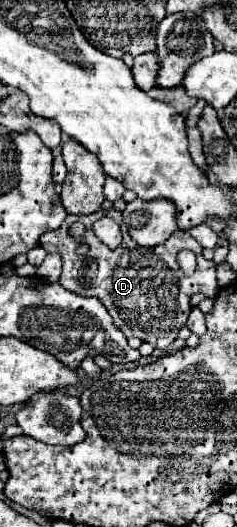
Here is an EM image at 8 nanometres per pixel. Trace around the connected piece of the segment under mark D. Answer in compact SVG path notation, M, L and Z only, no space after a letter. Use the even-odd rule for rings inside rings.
M100 209L90 215L74 215L76 221L86 225L86 243L88 243L88 253L78 255L76 253L76 241L68 235L68 225L70 221L66 219L60 229L48 231L42 235L40 247L44 247L48 253L56 251L62 255L62 275L60 275L60 285L82 295L94 295L98 297L108 313L114 317L114 323L126 337L138 337L152 347L164 349L168 347L176 337L178 331L186 325L188 313L190 313L190 299L194 293L204 293L206 297L216 297L216 265L202 255L202 245L190 237L188 233L174 233L168 241L164 241L158 247L140 247L138 243L132 241L130 233L126 231L126 225L122 223L122 211L118 209ZM104 213L114 217L114 221L122 229L122 243L118 245L116 251L110 251L92 231L92 225L96 219L100 219ZM180 249L190 249L194 251L198 259L196 273L192 277L182 275L176 263L176 253Z

